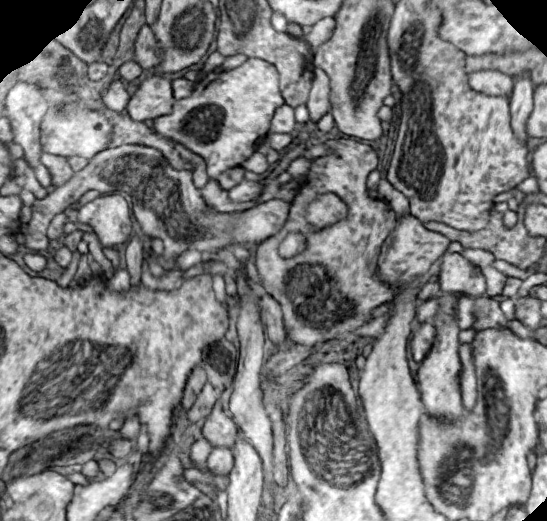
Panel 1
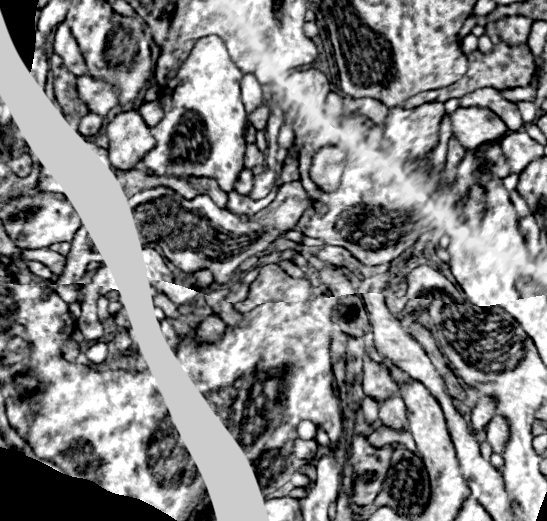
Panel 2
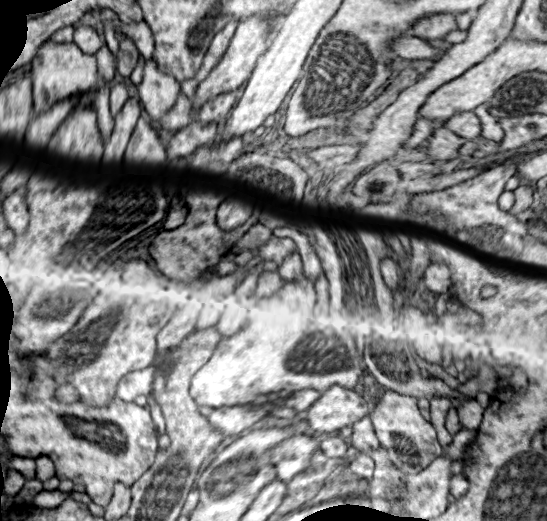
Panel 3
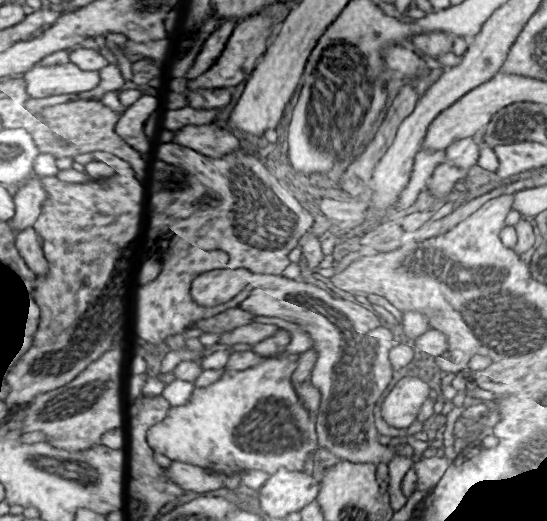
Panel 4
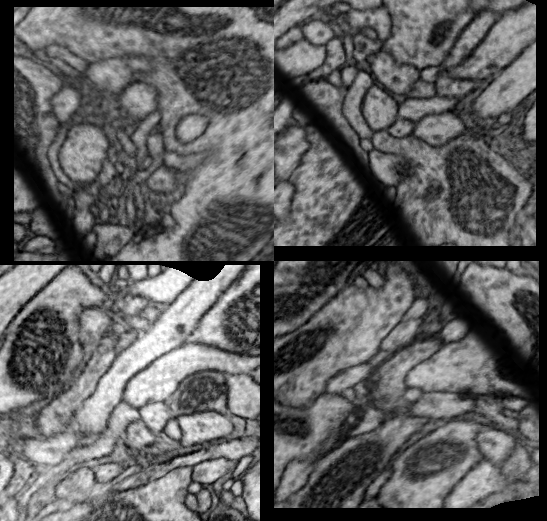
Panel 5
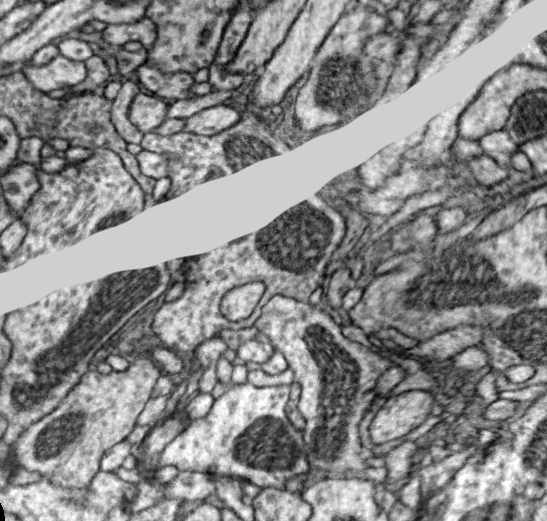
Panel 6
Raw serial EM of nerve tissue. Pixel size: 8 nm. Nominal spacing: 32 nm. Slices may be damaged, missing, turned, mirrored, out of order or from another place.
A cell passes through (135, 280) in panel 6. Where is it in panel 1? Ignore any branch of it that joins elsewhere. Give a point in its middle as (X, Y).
(452, 154)

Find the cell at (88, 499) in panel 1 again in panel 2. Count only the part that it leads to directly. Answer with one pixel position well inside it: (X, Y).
(326, 484)

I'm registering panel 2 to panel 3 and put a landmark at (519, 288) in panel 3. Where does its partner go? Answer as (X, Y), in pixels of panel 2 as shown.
(145, 429)

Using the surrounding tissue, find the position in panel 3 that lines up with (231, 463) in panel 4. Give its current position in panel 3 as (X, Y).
(276, 389)

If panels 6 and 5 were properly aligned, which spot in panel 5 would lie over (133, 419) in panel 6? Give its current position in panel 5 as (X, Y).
(376, 342)

